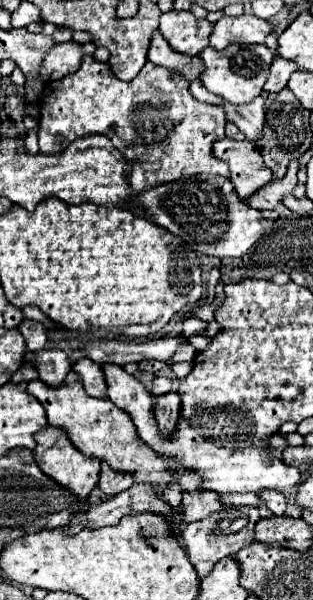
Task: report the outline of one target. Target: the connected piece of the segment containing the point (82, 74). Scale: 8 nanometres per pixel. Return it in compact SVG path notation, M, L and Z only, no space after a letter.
M86 55L76 73L66 75L60 81L46 85L48 97L40 99L40 131L38 145L46 155L54 155L64 151L68 143L84 135L104 135L114 147L124 153L133 165L126 170L128 183L132 183L134 191L148 191L148 187L158 187L160 183L172 183L176 179L194 177L194 175L222 175L228 177L228 165L212 155L214 141L224 137L224 109L220 105L208 105L196 101L188 91L188 81L172 69L158 67L154 63L146 63L142 71L132 81L120 81L112 75L108 63L98 63L94 57Z

